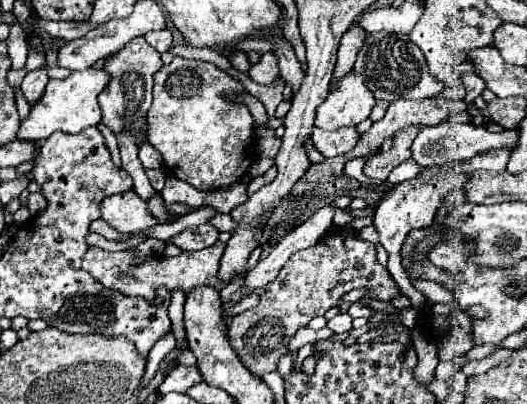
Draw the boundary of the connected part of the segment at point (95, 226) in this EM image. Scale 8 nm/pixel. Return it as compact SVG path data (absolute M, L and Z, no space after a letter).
M97 219L93 221L90 224L89 229L92 232L98 233L102 236L104 236L108 240L119 240L119 241L124 241L129 238L128 234L121 234L120 238L118 237L119 232L114 231L114 229L107 224L107 222L103 221L102 219Z

